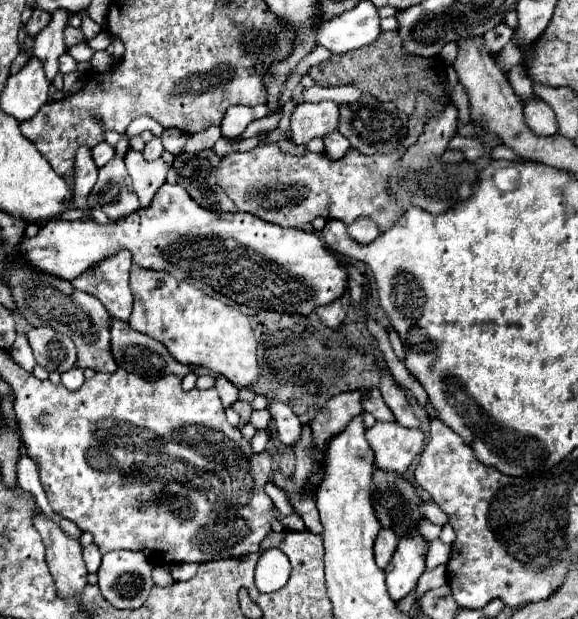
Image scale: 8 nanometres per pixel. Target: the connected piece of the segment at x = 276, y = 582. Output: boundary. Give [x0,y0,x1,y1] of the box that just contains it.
[256,548,290,592]

